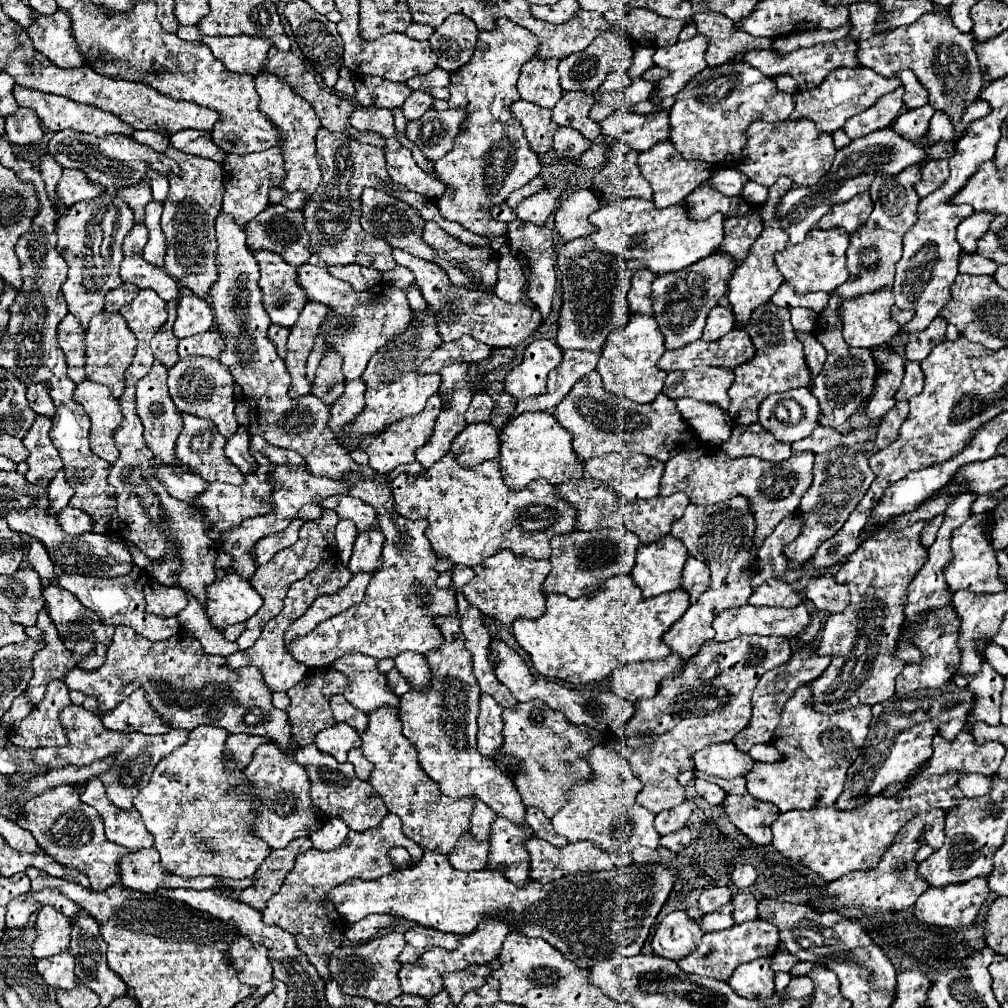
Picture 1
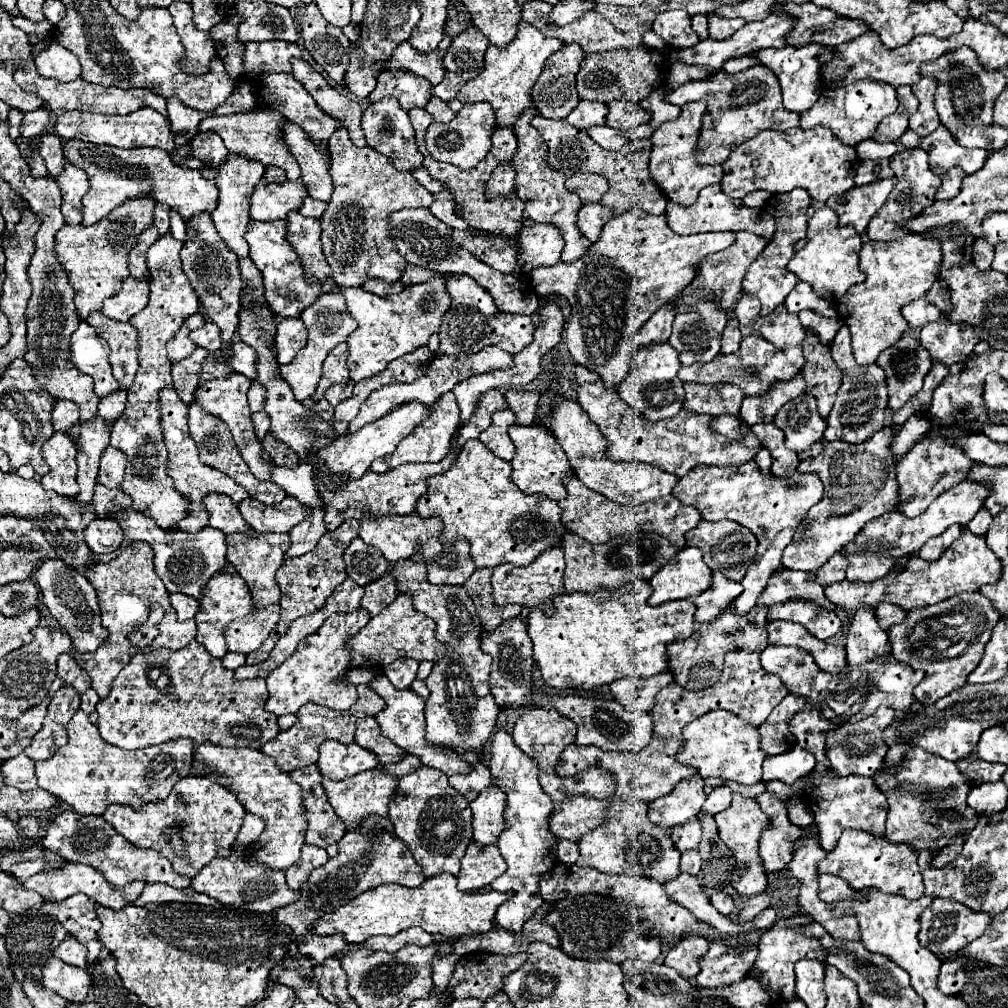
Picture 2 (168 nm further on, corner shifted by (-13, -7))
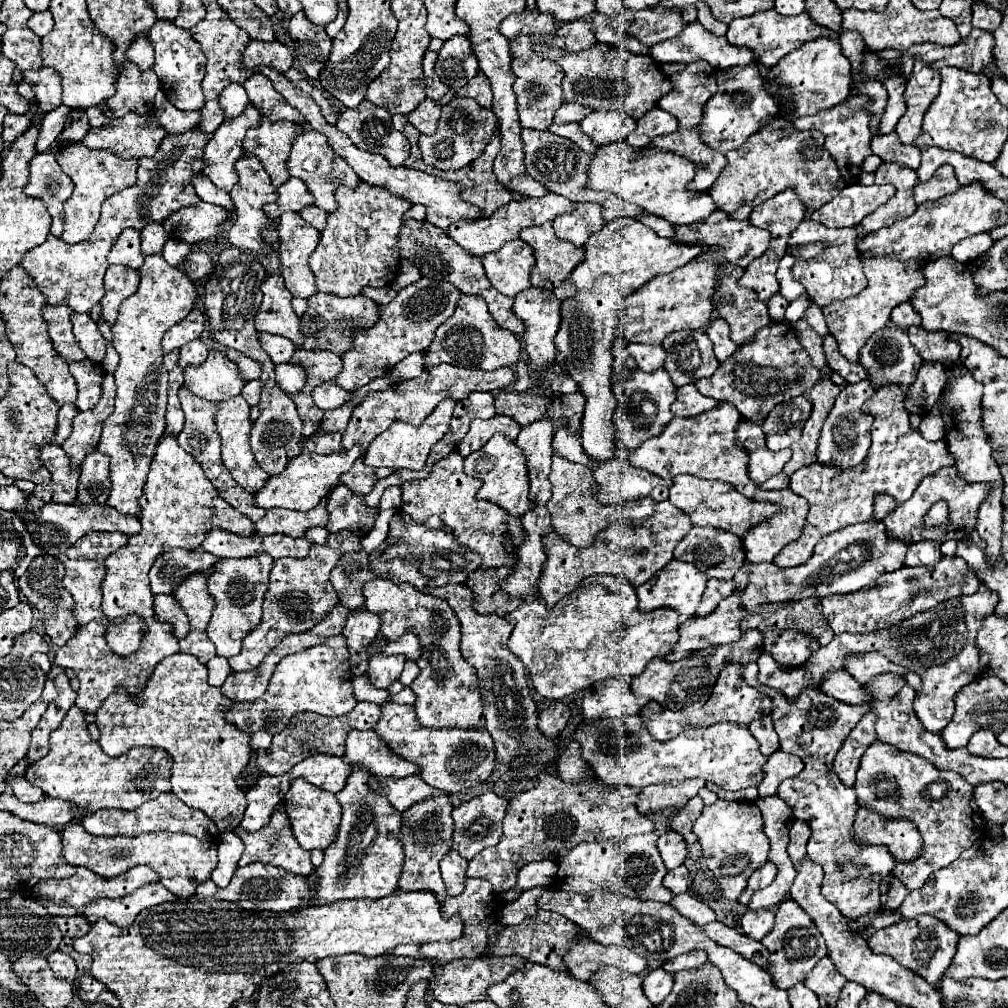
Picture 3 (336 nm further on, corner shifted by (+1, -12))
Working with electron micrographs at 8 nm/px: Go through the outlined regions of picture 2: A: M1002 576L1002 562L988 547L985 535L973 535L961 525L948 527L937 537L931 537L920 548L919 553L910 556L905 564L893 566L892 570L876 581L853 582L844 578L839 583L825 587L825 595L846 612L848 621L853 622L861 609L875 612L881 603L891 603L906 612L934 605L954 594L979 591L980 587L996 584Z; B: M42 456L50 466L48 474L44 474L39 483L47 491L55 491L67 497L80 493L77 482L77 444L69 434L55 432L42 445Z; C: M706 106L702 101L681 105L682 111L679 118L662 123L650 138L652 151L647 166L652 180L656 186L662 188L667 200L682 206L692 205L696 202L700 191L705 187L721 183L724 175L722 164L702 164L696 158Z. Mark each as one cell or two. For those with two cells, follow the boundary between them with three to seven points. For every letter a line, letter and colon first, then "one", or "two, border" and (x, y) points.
A: two, border (963, 528), (955, 541), (935, 560), (926, 560), (917, 555)
B: one
C: one

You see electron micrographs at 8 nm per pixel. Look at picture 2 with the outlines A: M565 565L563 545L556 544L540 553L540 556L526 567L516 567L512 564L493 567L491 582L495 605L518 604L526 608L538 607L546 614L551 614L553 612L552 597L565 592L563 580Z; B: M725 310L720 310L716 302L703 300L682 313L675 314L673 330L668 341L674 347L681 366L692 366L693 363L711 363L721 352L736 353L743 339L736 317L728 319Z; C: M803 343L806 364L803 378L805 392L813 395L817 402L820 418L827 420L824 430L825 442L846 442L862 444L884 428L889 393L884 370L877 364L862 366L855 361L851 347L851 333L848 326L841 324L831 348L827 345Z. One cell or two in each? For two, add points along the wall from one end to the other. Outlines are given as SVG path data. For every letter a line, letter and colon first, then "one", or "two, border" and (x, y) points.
A: one
B: two, border (728, 319), (721, 334), (721, 351)
C: two, border (831, 348), (830, 354), (842, 377), (827, 419)

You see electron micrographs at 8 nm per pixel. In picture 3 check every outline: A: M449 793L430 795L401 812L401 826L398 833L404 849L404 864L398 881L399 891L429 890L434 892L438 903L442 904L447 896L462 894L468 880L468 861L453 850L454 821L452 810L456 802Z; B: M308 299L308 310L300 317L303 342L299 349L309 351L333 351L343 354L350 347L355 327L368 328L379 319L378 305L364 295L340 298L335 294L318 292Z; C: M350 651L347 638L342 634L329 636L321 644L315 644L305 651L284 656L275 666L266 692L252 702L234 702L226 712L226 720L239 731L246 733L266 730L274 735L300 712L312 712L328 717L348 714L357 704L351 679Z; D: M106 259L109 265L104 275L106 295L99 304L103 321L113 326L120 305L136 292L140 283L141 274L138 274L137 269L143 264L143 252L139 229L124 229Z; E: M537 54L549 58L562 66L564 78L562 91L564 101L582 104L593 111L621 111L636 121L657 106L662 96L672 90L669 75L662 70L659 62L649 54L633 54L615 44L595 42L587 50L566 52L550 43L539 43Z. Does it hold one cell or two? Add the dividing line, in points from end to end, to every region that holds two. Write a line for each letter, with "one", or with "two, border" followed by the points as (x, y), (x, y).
A: two, border (452, 849), (439, 861), (438, 865), (447, 895)
B: one
C: one
D: two, border (109, 265), (126, 265), (136, 269)
E: one

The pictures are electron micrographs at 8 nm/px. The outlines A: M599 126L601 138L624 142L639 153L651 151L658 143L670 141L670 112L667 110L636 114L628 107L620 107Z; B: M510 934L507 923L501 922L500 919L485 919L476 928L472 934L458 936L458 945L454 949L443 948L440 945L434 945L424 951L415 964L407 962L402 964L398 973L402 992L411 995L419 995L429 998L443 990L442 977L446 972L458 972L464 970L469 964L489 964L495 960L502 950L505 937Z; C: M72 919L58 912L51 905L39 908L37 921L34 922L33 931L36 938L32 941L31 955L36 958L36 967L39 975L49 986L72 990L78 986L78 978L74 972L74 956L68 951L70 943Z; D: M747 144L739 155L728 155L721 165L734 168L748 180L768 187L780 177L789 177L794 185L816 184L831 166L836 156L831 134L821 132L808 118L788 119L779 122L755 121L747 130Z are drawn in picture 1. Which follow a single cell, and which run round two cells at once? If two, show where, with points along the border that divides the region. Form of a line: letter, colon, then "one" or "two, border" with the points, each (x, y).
A: one
B: one
C: two, border (67, 951), (63, 950), (54, 955), (36, 959)
D: one

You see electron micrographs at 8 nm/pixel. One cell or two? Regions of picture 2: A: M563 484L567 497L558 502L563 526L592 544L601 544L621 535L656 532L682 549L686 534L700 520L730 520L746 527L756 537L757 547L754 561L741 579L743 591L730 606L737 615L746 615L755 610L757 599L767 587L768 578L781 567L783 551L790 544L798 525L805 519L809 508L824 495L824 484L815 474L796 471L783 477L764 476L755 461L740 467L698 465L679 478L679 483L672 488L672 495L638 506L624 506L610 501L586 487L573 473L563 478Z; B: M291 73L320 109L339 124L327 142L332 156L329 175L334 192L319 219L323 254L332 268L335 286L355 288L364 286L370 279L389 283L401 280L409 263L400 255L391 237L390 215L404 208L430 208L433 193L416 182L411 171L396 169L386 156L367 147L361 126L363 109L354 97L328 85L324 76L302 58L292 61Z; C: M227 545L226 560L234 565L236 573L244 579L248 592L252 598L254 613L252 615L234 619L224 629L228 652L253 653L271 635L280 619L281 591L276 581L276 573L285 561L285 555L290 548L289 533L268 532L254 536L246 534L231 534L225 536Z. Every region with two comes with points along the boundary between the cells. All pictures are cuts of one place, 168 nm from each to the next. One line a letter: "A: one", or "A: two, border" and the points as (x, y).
A: two, border (672, 495), (683, 504), (693, 506), (701, 519)
B: two, border (339, 126), (342, 126), (347, 131), (349, 138), (357, 146), (366, 147)
C: one

